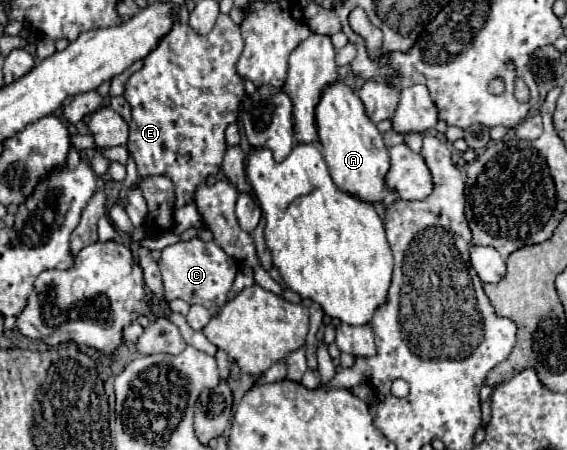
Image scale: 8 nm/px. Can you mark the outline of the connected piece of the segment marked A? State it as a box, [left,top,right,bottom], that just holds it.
[316,81,394,203]

